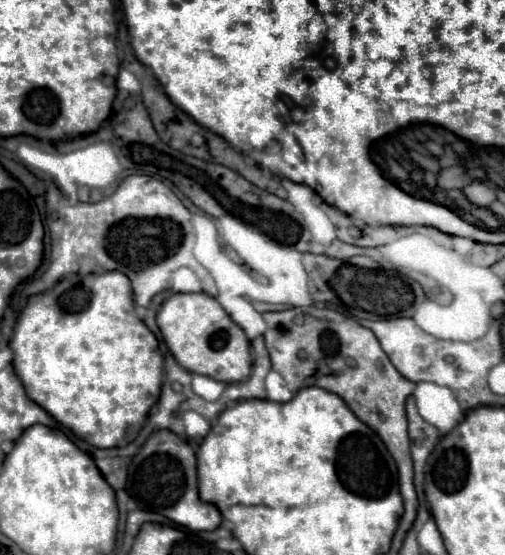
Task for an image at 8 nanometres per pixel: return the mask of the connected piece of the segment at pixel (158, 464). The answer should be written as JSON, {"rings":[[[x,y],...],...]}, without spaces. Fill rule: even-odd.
{"rings":[[[172,431],[152,433],[144,447],[132,457],[128,465],[128,493],[140,509],[160,513],[190,531],[214,531],[222,523],[218,509],[210,503],[202,503],[198,497],[196,455],[192,447]]]}

